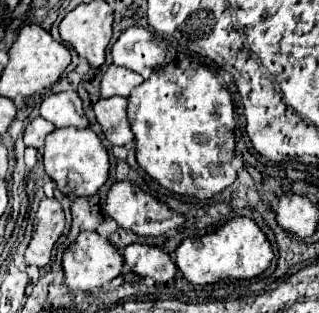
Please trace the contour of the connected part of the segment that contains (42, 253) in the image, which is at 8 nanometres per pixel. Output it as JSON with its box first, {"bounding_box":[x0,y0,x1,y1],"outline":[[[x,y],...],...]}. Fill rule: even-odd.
{"bounding_box":[24,198,64,268],"outline":[[[44,198],[34,218],[32,240],[24,252],[26,264],[44,268],[50,262],[52,248],[64,230],[64,212],[58,200]]]}

